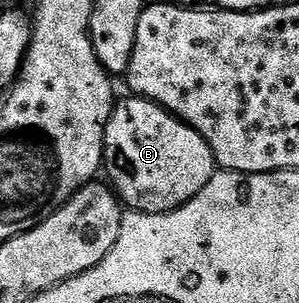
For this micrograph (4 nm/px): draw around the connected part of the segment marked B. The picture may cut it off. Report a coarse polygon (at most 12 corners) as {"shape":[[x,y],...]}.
{"shape":[[116,101],[103,165],[120,203],[180,210],[217,172],[189,123]]}

